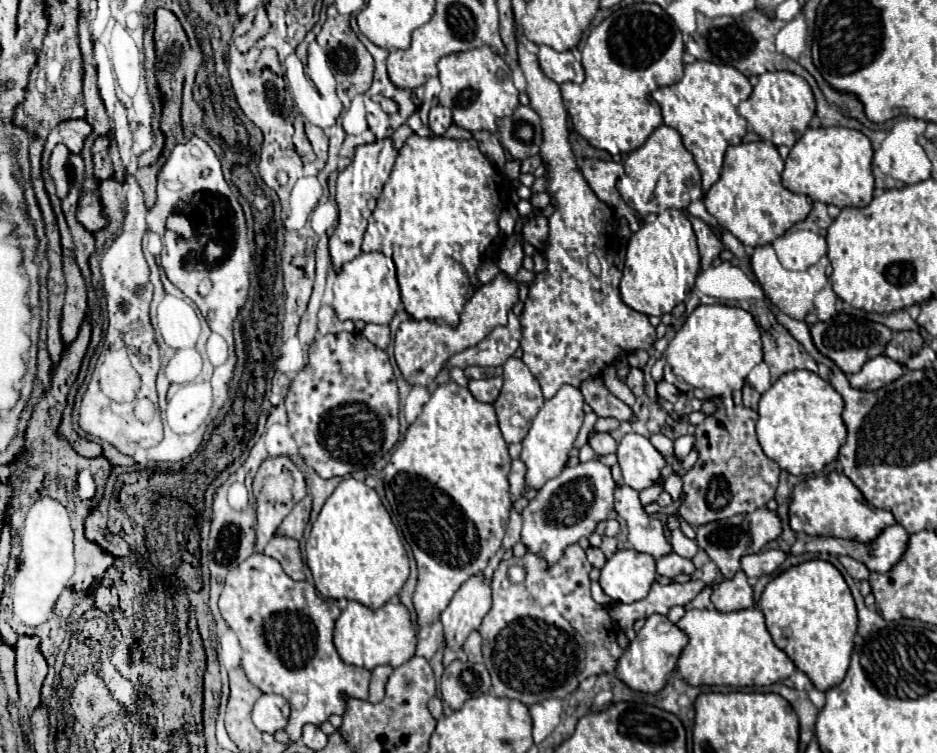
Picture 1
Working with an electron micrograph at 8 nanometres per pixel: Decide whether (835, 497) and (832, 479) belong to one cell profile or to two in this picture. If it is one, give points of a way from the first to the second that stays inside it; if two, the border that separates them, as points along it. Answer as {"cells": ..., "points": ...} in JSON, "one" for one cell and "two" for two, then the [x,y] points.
{"cells":"one","points":[[837,487]]}

